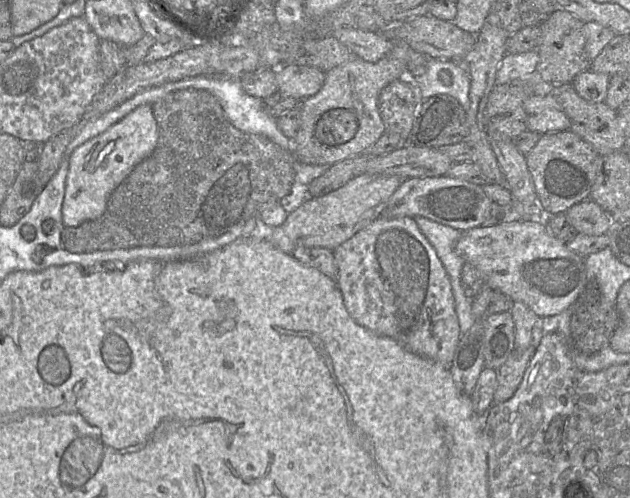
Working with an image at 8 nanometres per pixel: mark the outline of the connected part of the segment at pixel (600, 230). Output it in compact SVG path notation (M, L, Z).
M592 199L573 205L566 212L570 224L578 233L599 236L606 234L614 222L610 215Z

